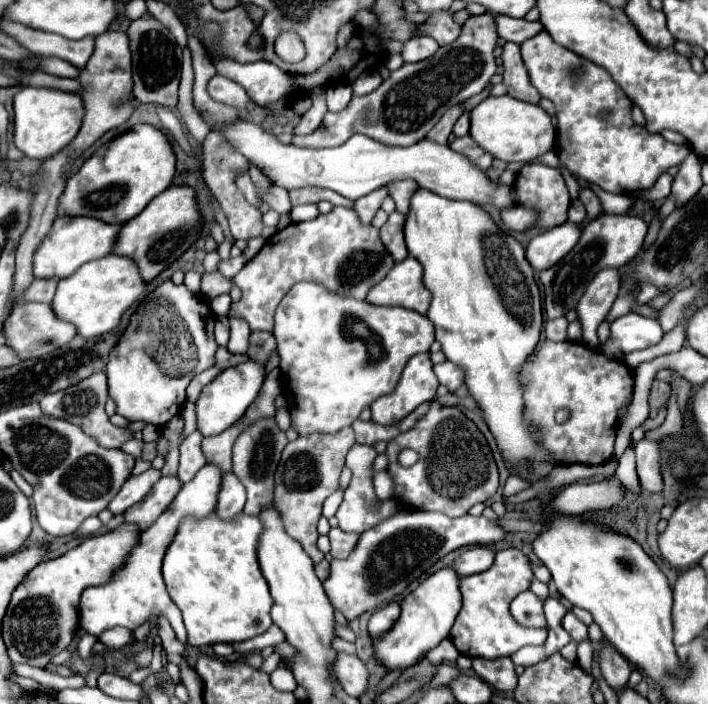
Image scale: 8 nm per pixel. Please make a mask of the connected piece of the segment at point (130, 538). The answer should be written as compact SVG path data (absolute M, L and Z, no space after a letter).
M123 523L105 535L85 539L81 545L57 559L39 563L25 575L23 583L15 589L3 619L3 641L13 663L27 663L45 669L53 655L67 649L79 629L77 607L81 593L87 587L99 587L113 577L113 571L125 563L137 545L139 533L141 529L137 525Z

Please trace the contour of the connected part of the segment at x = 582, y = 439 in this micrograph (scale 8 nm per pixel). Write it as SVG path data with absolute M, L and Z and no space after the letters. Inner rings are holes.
M543 341L535 355L529 359L529 363L523 369L525 379L525 407L527 407L527 417L543 427L541 433L541 445L553 451L557 463L583 463L583 465L601 465L613 455L613 443L615 443L615 433L617 433L617 409L621 409L631 393L633 393L633 375L631 371L619 363L619 361L609 361L603 357L599 351L591 351L581 343L553 343L553 341ZM559 409L569 411L569 419L565 423L555 421L555 413Z

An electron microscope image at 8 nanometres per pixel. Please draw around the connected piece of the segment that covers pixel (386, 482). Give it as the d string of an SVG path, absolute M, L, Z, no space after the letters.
M377 471L373 481L375 481L375 491L377 491L379 499L391 499L393 497L395 483L393 483L393 479L391 479L391 475L387 471Z

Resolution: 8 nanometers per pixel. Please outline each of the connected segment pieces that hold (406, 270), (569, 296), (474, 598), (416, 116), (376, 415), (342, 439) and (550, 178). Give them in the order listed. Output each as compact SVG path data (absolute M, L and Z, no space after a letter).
M413 257L399 261L389 275L367 293L367 303L405 307L417 313L427 313L429 301L429 291L423 285L423 267Z
M603 215L595 221L589 221L583 227L579 243L553 267L539 273L539 281L545 287L545 313L547 319L563 317L567 311L575 309L581 295L585 293L587 283L599 269L621 267L629 263L643 247L647 235L647 223L641 217L631 215Z
M519 549L499 551L495 563L487 571L463 577L461 579L463 607L451 629L451 641L459 649L459 653L467 657L499 659L499 657L511 657L525 645L543 645L547 639L547 631L521 627L509 613L509 603L521 591L527 591L533 579L535 577L531 571L531 563L527 555Z
M483 13L469 17L463 23L459 39L451 45L439 47L435 59L431 57L417 63L403 63L373 93L353 97L351 103L339 113L327 113L317 131L305 137L295 135L293 143L299 147L331 147L345 143L355 133L399 147L409 147L421 141L449 107L481 93L489 85L489 79L497 71L493 55L495 41L497 29L493 15Z
M429 353L415 355L405 365L397 389L391 395L379 397L371 405L371 419L379 425L395 425L421 403L433 399L437 387L439 381L433 375L433 363L429 359Z
M345 427L337 435L309 435L297 437L297 441L289 443L281 455L281 463L275 473L275 503L273 507L281 513L285 531L301 543L305 553L319 563L323 553L317 549L317 521L321 517L323 501L337 491L339 477L345 465L345 455L349 447L355 445L355 435L351 427Z
M527 163L517 173L513 189L515 189L515 203L517 205L521 205L525 209L537 209L535 227L551 229L551 227L557 227L567 221L567 209L571 205L571 197L569 197L565 179L559 169L543 165L543 163Z

